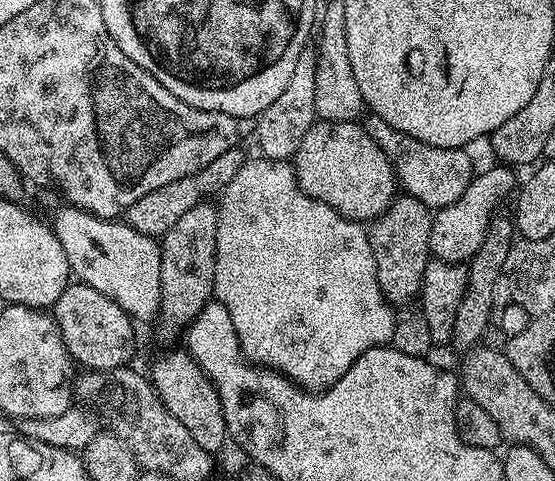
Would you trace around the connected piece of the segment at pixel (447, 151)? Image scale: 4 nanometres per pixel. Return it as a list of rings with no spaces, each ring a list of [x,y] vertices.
[[[370,114],[365,117],[366,133],[388,154],[388,162],[392,162],[394,175],[398,177],[401,191],[407,196],[424,202],[424,206],[437,210],[444,206],[452,206],[468,190],[474,180],[476,167],[470,161],[469,151],[466,148],[441,148],[428,146],[428,142],[420,142],[384,122],[384,118]]]

